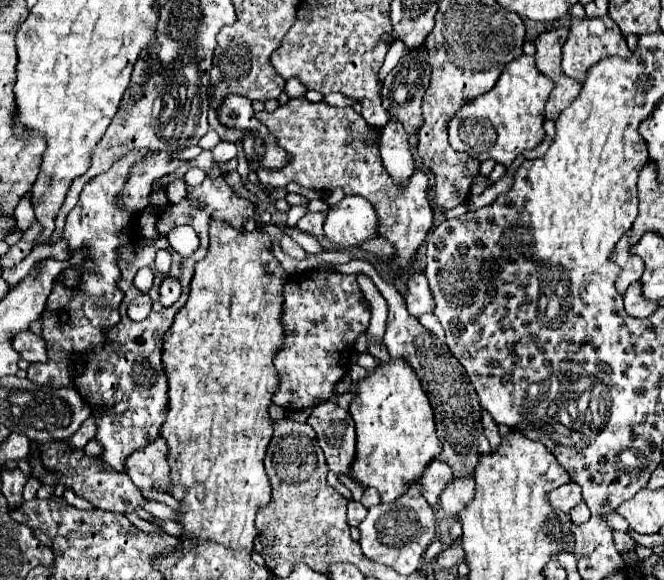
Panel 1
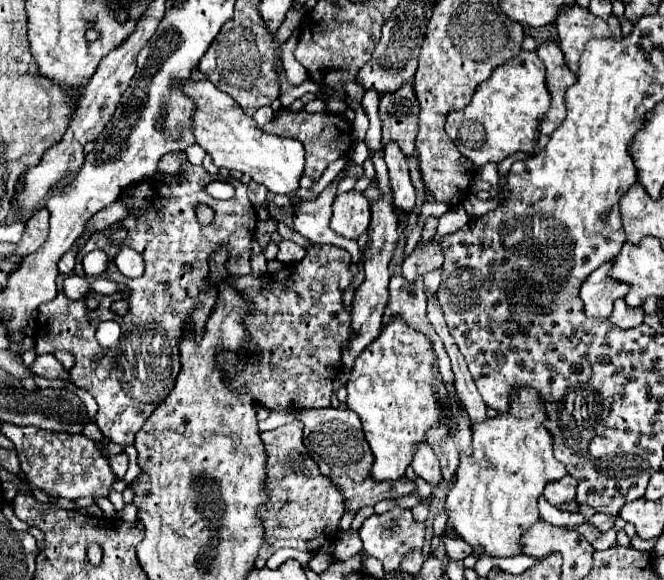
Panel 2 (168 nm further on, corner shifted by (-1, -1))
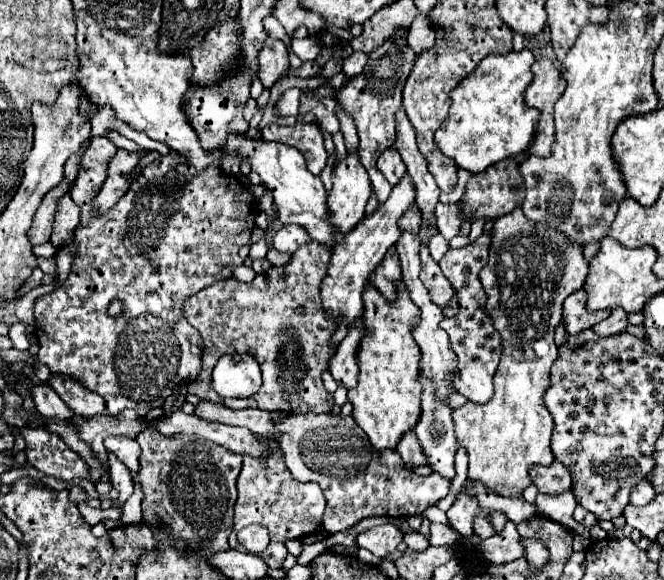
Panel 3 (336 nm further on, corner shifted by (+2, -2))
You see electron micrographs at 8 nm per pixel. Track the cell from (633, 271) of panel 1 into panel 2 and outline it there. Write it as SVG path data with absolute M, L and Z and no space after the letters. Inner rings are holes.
M613 260L601 264L581 286L581 300L585 302L585 314L589 316L609 316L613 310L613 302L617 298L625 298L629 292L629 284L623 284L609 276L613 268Z

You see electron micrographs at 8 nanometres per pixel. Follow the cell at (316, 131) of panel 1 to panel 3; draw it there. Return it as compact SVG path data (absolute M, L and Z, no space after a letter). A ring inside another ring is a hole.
M296 123L292 127L282 125L268 125L262 129L262 137L266 141L284 143L290 147L296 147L310 169L310 173L320 175L326 167L326 149L324 149L324 137L316 123Z

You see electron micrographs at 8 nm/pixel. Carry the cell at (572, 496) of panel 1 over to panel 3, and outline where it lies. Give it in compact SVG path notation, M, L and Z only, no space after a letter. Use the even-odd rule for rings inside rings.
M554 459L554 463L548 467L534 465L530 469L530 479L540 493L550 493L550 495L558 495L572 487L570 471L558 459Z

